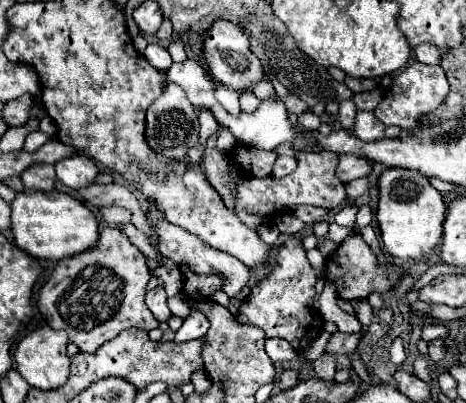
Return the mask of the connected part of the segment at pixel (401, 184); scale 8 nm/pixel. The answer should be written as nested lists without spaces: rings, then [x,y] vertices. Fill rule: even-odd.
[[[391,168],[383,172],[379,180],[379,210],[377,220],[381,228],[381,240],[385,252],[401,260],[427,258],[441,242],[445,202],[443,196],[429,184],[429,180],[417,170]]]

